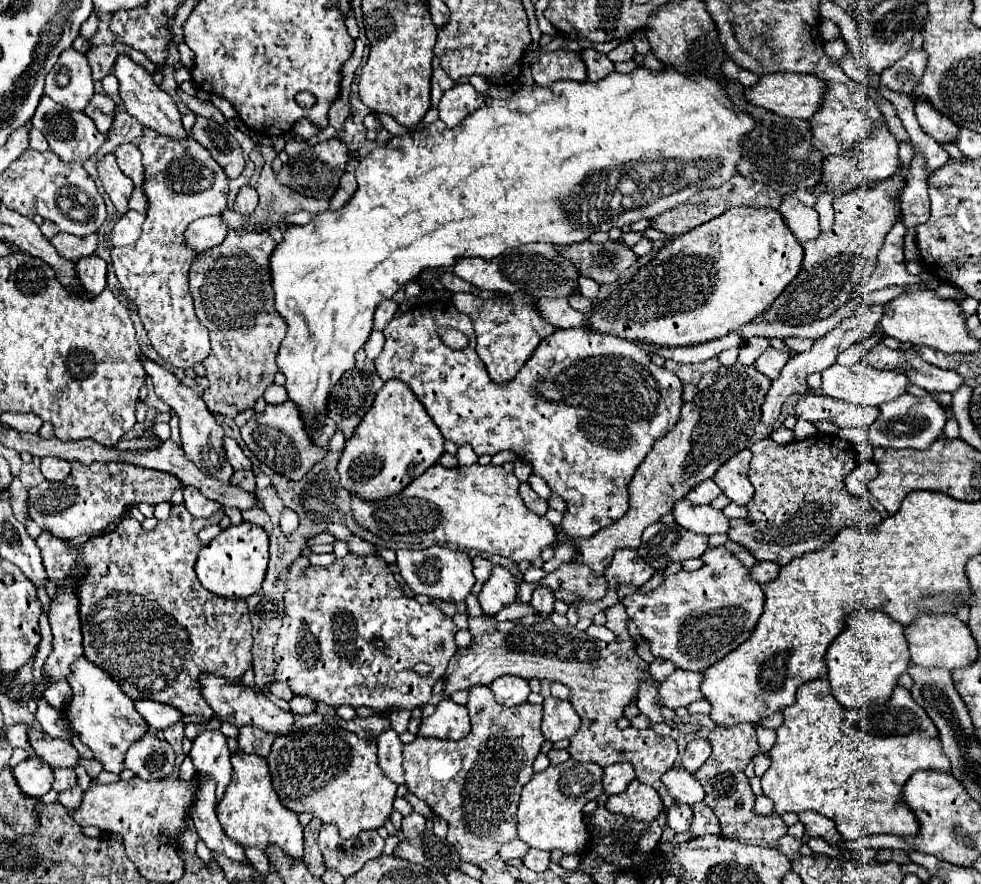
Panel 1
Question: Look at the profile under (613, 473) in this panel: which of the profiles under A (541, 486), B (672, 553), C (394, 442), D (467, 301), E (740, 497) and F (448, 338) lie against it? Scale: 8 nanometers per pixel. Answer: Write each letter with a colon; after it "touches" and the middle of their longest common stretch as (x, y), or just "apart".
A: touches (544, 480)
B: apart
C: touches (421, 403)
D: touches (478, 353)
E: apart
F: touches (458, 330)

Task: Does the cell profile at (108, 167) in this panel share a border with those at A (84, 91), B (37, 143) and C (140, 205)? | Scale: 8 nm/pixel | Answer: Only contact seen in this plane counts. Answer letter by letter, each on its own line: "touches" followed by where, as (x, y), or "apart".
A: apart
B: apart
C: touches (129, 198)

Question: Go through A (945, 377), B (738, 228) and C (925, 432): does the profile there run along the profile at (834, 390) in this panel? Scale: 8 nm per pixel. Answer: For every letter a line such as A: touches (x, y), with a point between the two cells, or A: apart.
A: touches (886, 370)
B: apart
C: touches (892, 399)

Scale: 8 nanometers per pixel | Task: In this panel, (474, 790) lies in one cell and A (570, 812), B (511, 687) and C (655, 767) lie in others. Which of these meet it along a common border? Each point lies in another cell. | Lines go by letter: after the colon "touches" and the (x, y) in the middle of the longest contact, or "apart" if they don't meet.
A: touches (518, 805)
B: touches (501, 702)
C: touches (478, 684)

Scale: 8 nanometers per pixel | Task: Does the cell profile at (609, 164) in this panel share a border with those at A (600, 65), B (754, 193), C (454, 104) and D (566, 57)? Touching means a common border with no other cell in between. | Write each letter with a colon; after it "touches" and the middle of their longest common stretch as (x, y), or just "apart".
A: touches (600, 79)
B: touches (693, 194)
C: touches (461, 120)
D: touches (559, 80)

